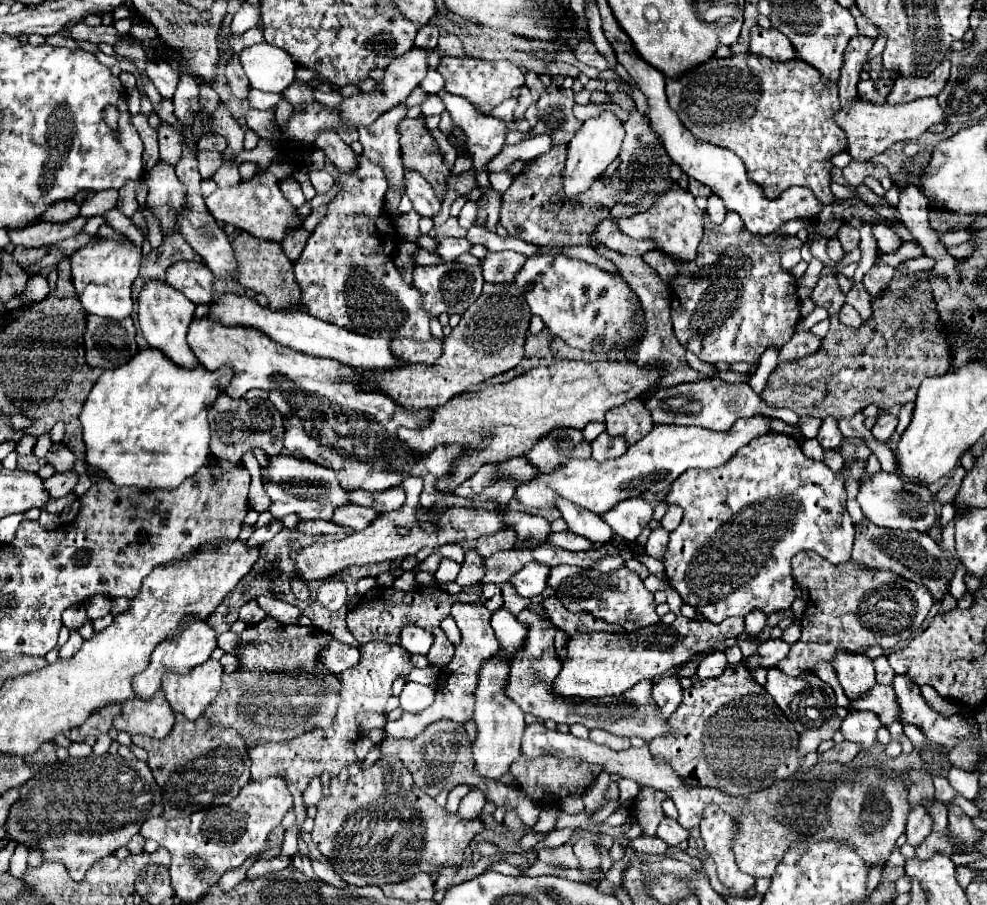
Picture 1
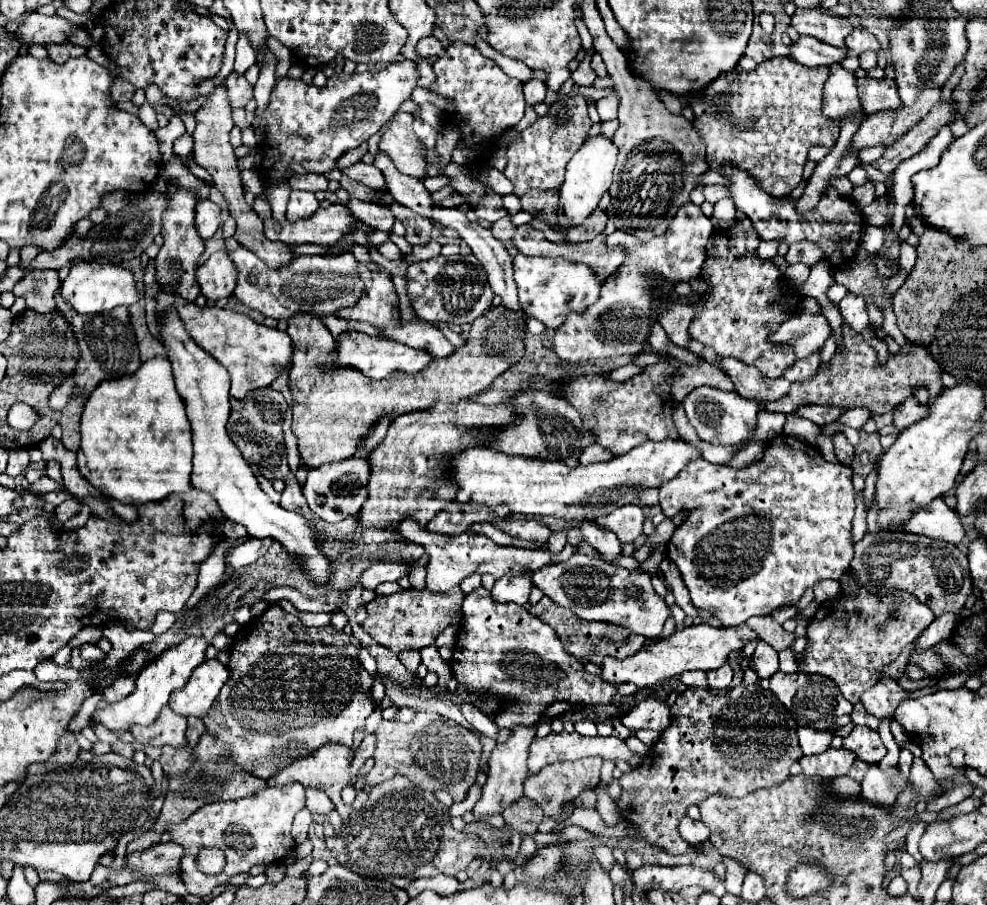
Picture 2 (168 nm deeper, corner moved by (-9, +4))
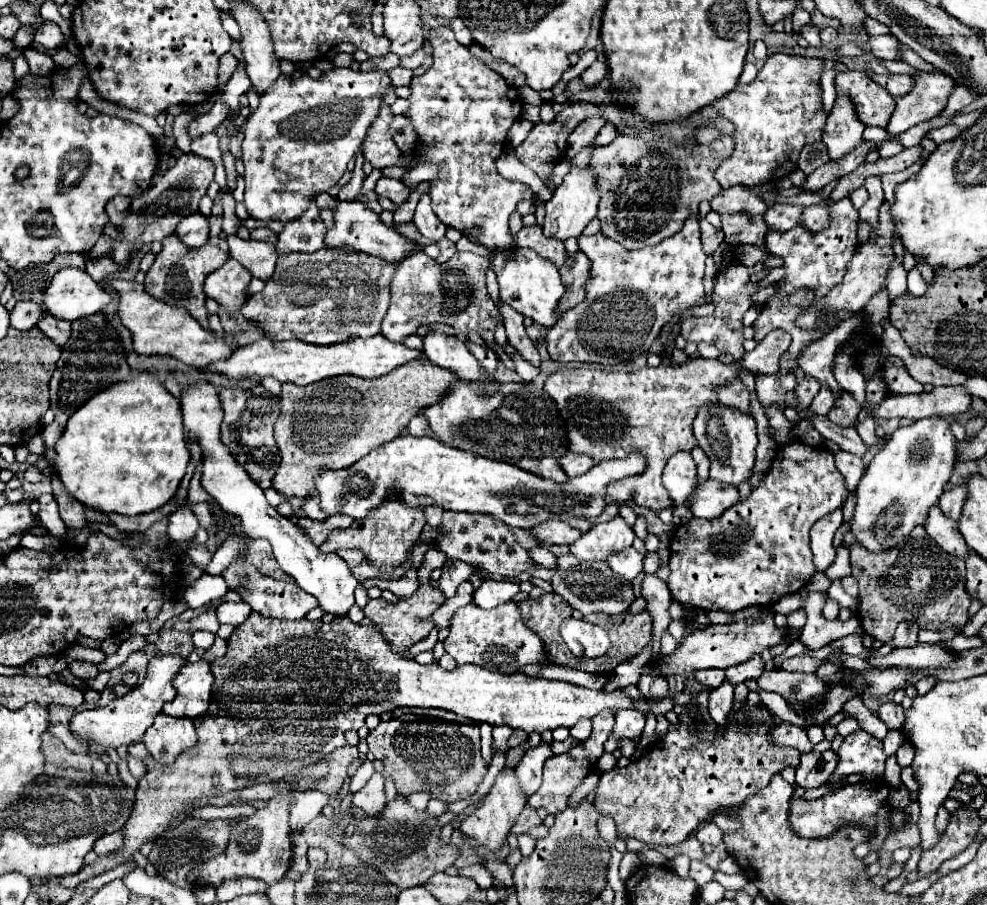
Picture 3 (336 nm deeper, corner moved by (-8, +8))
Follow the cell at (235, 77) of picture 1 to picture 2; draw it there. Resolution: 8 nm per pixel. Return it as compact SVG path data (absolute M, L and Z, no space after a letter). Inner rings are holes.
M231 72L225 80L227 88L229 88L229 100L231 100L231 108L243 108L251 98L253 98L253 86L245 80L243 74Z

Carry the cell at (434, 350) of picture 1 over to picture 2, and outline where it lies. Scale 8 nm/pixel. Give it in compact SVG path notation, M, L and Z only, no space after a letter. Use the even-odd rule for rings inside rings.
M343 332L343 336L337 338L337 366L355 366L357 370L369 374L371 378L385 378L391 372L409 372L415 374L419 370L423 370L423 366L429 366L433 356L427 354L425 350L415 350L409 348L405 344L399 344L395 340L389 338L377 338L377 336L369 336L369 334L361 334L361 332Z

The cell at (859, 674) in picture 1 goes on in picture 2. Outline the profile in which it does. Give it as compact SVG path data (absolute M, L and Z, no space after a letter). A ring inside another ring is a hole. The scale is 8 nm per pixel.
M883 672L879 674L879 680L861 694L861 704L877 718L885 718L885 716L893 716L895 708L899 706L901 700L905 700L907 694L903 692L903 688L889 676L885 676Z

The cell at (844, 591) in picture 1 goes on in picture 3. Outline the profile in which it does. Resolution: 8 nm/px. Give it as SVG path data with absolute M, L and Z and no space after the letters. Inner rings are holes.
M900 622L898 628L896 628L896 636L894 636L894 644L896 648L902 648L902 646L914 646L918 644L918 626L914 626L914 622Z

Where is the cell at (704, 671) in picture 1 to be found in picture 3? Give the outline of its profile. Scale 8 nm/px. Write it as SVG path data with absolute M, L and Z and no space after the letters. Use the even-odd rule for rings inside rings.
M696 670L694 678L708 688L718 688L724 682L724 670Z

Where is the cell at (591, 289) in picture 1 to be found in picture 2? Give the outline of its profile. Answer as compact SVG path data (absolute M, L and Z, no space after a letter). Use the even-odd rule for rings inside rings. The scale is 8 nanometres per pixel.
M517 254L513 258L513 268L521 308L527 316L541 320L547 328L559 328L569 312L583 314L591 304L595 304L603 286L589 266L581 262L567 262L563 258L539 258Z

